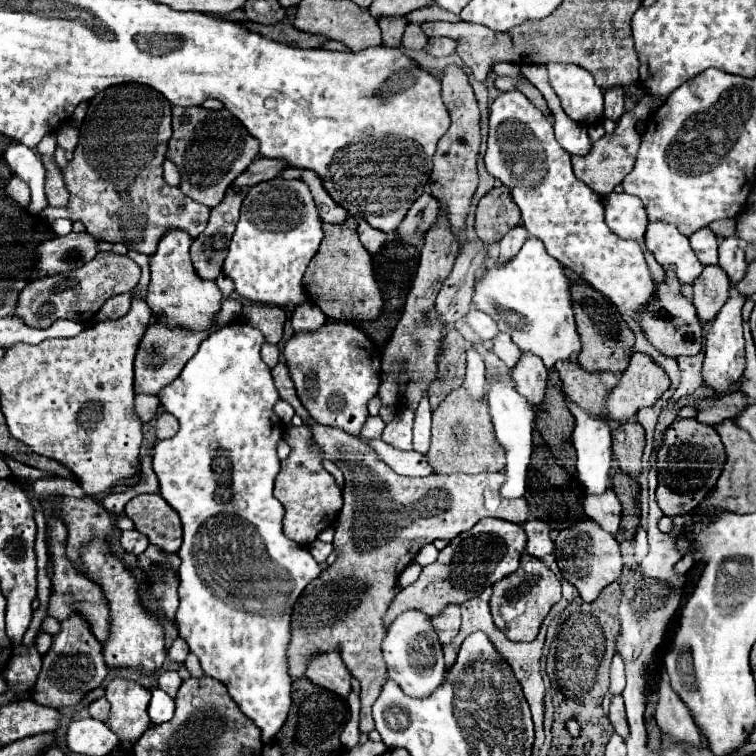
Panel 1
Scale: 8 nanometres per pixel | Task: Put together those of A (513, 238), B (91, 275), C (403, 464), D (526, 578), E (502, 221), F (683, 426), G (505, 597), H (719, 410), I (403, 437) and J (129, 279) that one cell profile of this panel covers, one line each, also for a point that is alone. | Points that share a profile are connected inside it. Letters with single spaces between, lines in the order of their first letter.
A
B J
C
D G
E
F
H
I

